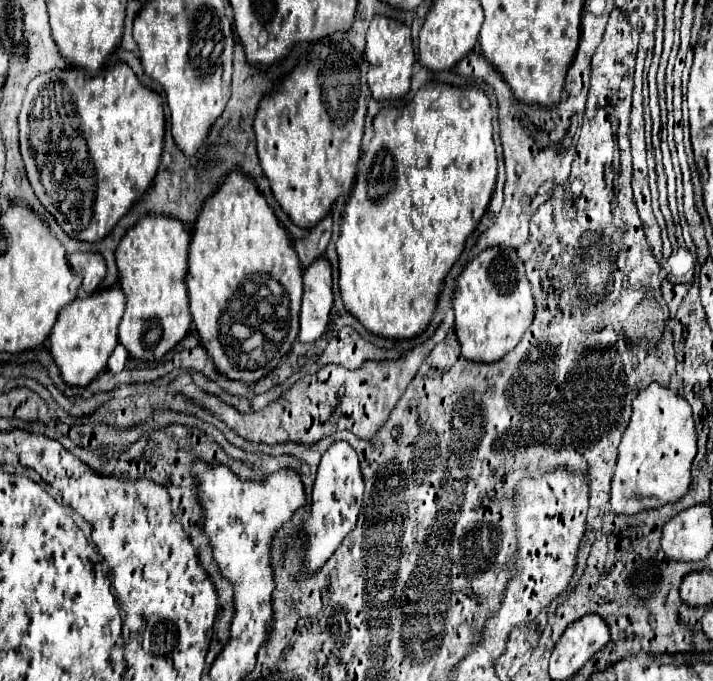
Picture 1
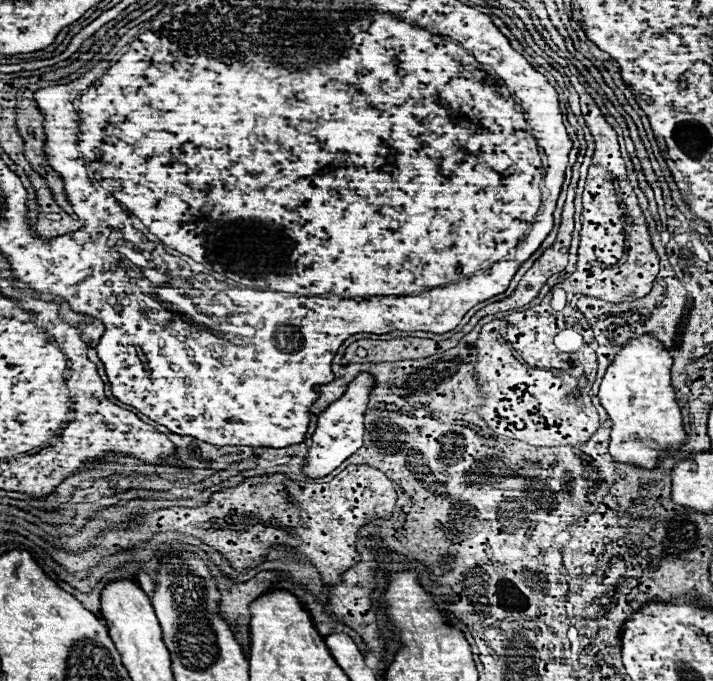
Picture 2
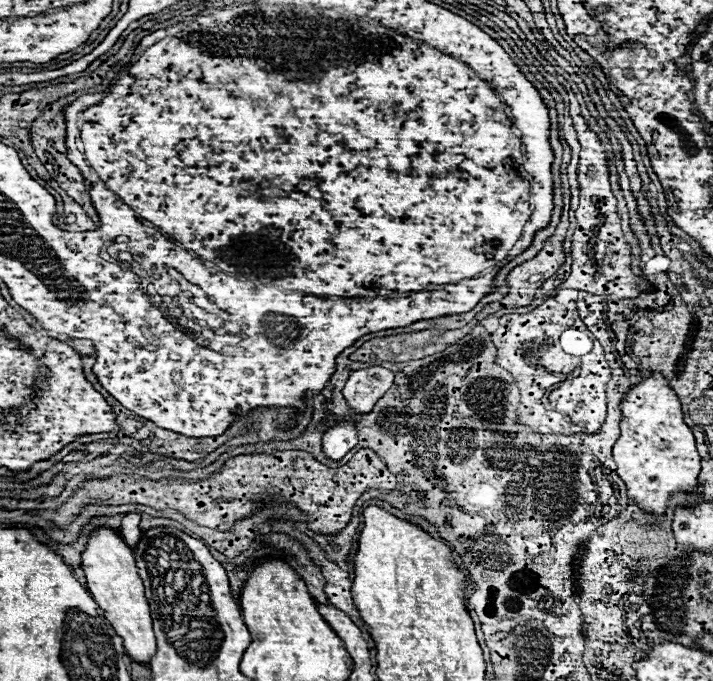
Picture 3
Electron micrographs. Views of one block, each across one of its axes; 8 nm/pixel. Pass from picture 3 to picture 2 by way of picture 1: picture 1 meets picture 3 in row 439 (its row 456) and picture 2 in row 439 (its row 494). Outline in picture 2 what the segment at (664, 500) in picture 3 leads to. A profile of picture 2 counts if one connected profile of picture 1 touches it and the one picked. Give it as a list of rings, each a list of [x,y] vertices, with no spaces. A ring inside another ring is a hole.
[[[648,334],[626,342],[608,366],[598,398],[612,420],[610,454],[614,460],[652,470],[660,458],[678,452],[686,440],[680,408],[670,386],[670,366],[672,356],[664,344]]]

